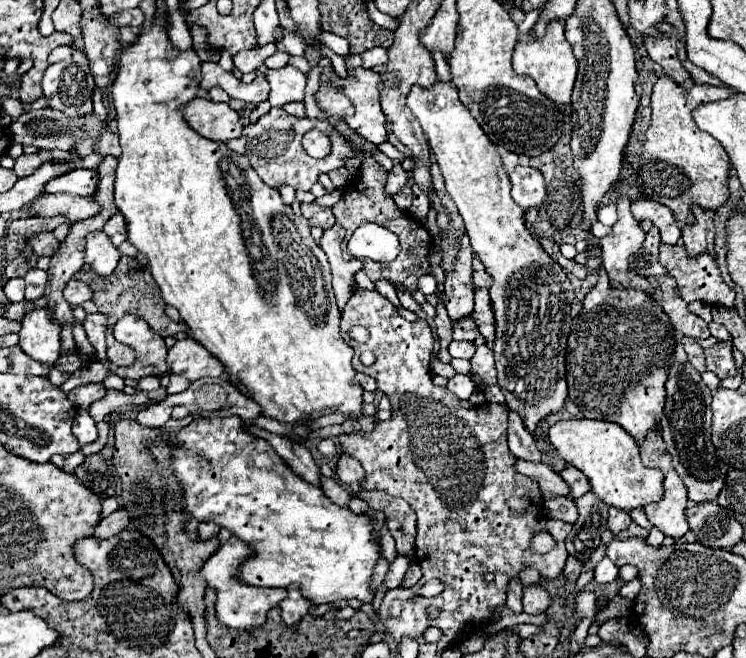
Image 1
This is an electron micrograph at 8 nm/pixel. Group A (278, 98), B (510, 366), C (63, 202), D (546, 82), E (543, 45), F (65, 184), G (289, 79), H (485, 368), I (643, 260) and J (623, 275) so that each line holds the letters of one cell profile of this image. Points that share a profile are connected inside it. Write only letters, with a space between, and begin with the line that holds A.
A G
B
C
D E
F
H
I
J

